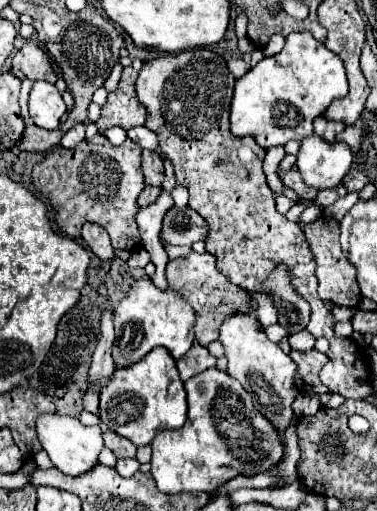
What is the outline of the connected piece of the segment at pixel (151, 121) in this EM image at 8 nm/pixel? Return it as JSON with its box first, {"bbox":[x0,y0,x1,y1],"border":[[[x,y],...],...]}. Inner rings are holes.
{"bbox":[135,48,335,339],"border":[[[201,48],[171,54],[171,56],[159,56],[155,60],[145,62],[135,82],[137,98],[147,108],[145,126],[159,136],[159,150],[171,160],[175,168],[177,184],[189,190],[189,206],[197,210],[199,214],[203,214],[203,218],[207,218],[207,224],[209,224],[207,252],[217,256],[219,270],[227,274],[231,282],[255,294],[263,290],[263,282],[267,280],[267,276],[279,264],[283,264],[287,268],[287,274],[293,286],[311,305],[311,321],[306,329],[316,339],[333,338],[335,318],[332,312],[325,308],[321,298],[317,298],[315,260],[313,260],[313,254],[309,252],[305,234],[299,224],[289,222],[285,216],[277,212],[275,194],[267,186],[267,178],[263,172],[263,160],[265,160],[267,150],[259,146],[253,138],[245,138],[245,136],[237,138],[229,130],[229,104],[233,98],[233,86],[235,86],[235,76],[229,72],[225,60],[213,54],[211,50],[201,50]],[[219,160],[223,162],[221,166],[217,166]]]}

